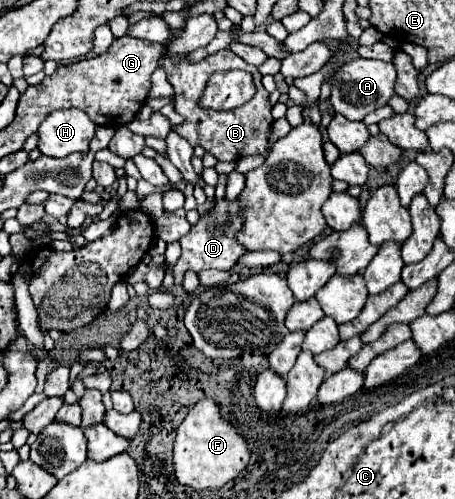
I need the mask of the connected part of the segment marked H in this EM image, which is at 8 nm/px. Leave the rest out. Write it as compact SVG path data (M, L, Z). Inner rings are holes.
M78 109L54 111L42 121L38 135L40 135L38 149L46 157L66 157L70 153L84 153L86 155L90 149L90 141L96 135L96 123L84 111L78 111Z

